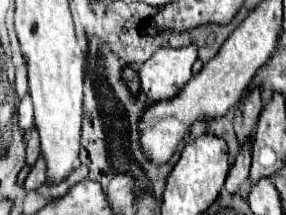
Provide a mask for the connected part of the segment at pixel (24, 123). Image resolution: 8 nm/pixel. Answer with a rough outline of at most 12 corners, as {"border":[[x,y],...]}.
{"border":[[26,93],[18,105],[20,129],[30,133],[34,125],[32,99]]}

